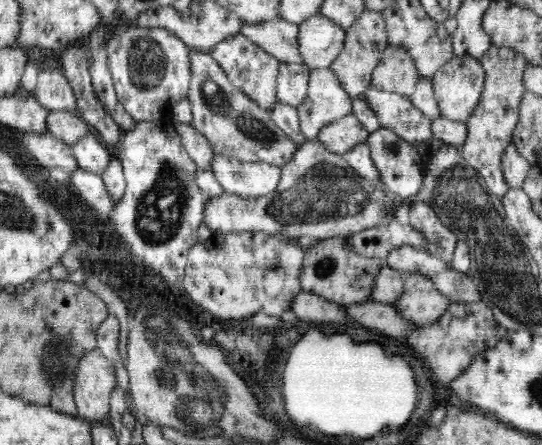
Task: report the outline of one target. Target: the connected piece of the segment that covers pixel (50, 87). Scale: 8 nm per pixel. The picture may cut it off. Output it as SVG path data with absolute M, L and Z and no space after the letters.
M51 65L51 69L48 67L38 73L35 89L31 93L49 112L74 112L78 108L74 90L57 66Z

